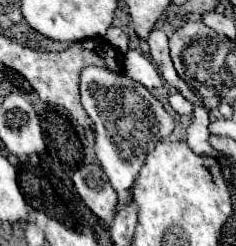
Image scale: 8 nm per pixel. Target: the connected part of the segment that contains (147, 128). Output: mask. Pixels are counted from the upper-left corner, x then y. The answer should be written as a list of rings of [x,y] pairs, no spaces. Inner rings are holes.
[[[87,66],[81,72],[81,104],[95,122],[95,152],[119,196],[121,208],[121,204],[131,198],[131,186],[145,162],[147,150],[153,150],[157,142],[169,138],[175,120],[145,86],[137,84],[127,74],[109,72],[99,66]]]

